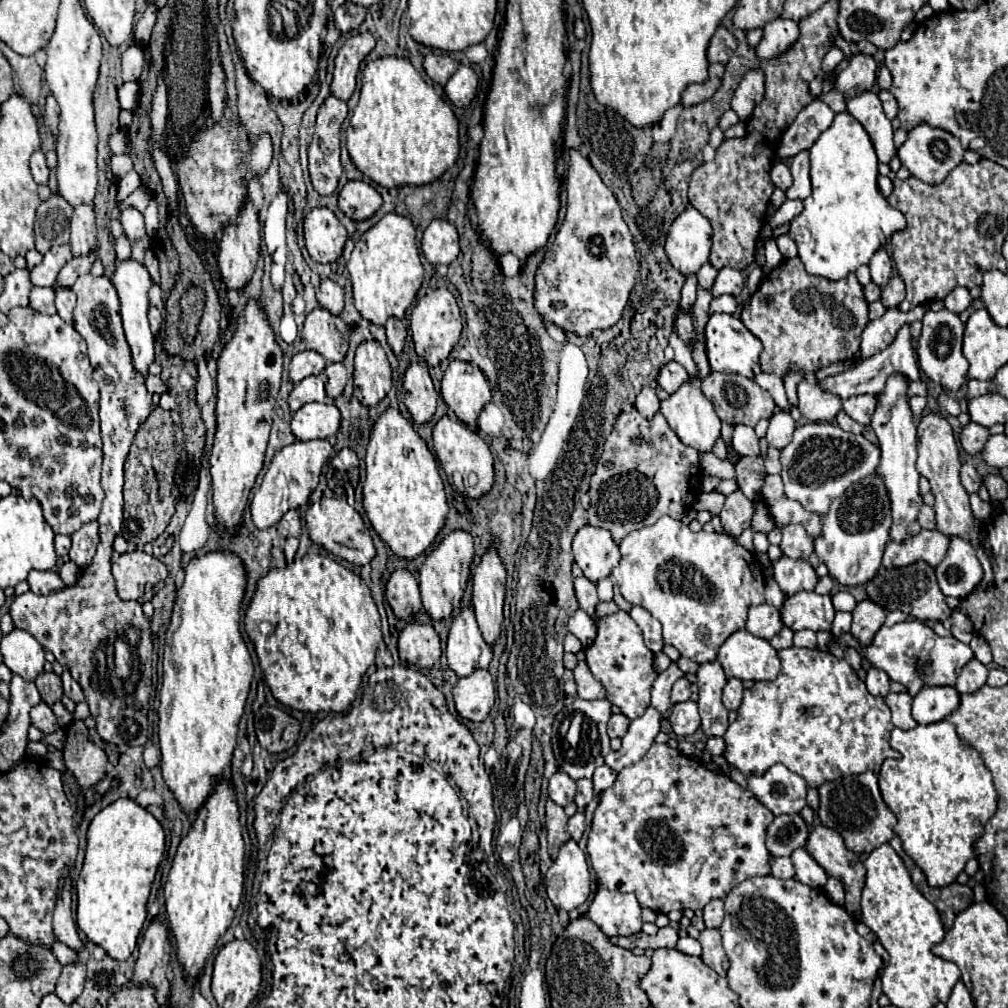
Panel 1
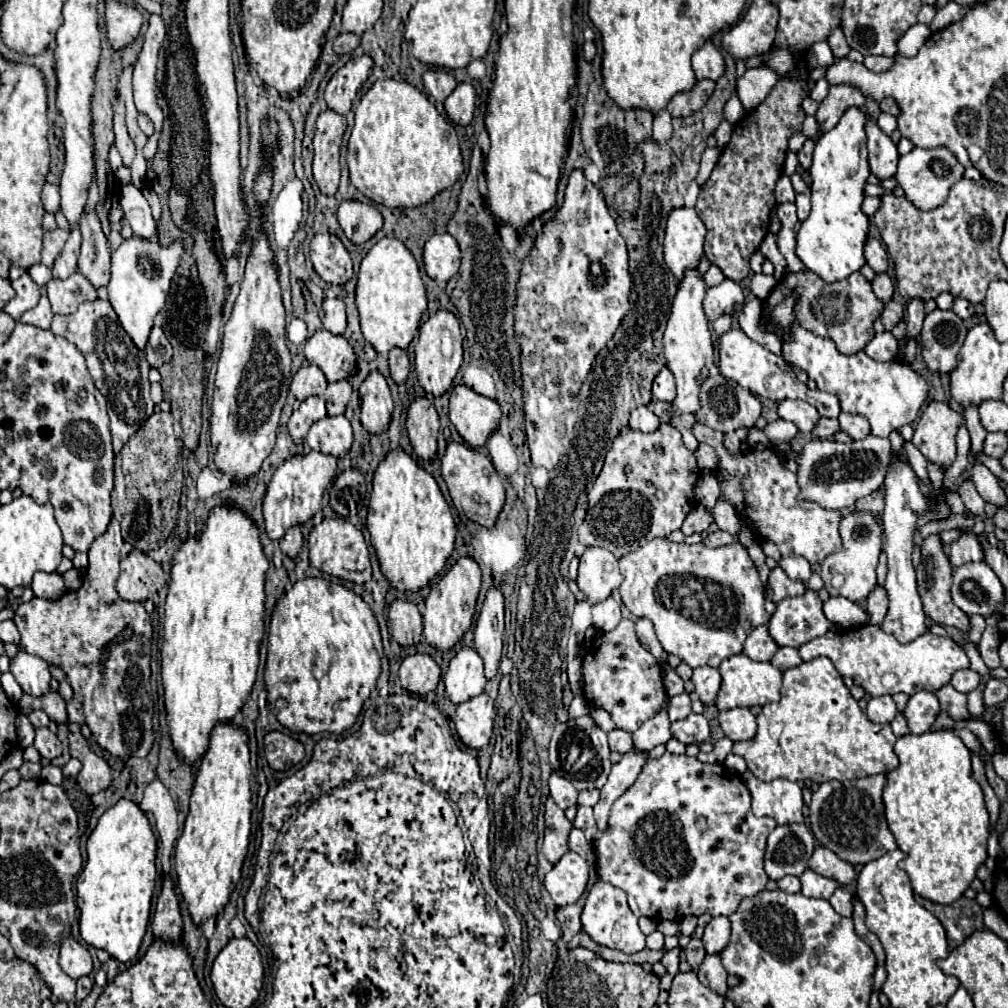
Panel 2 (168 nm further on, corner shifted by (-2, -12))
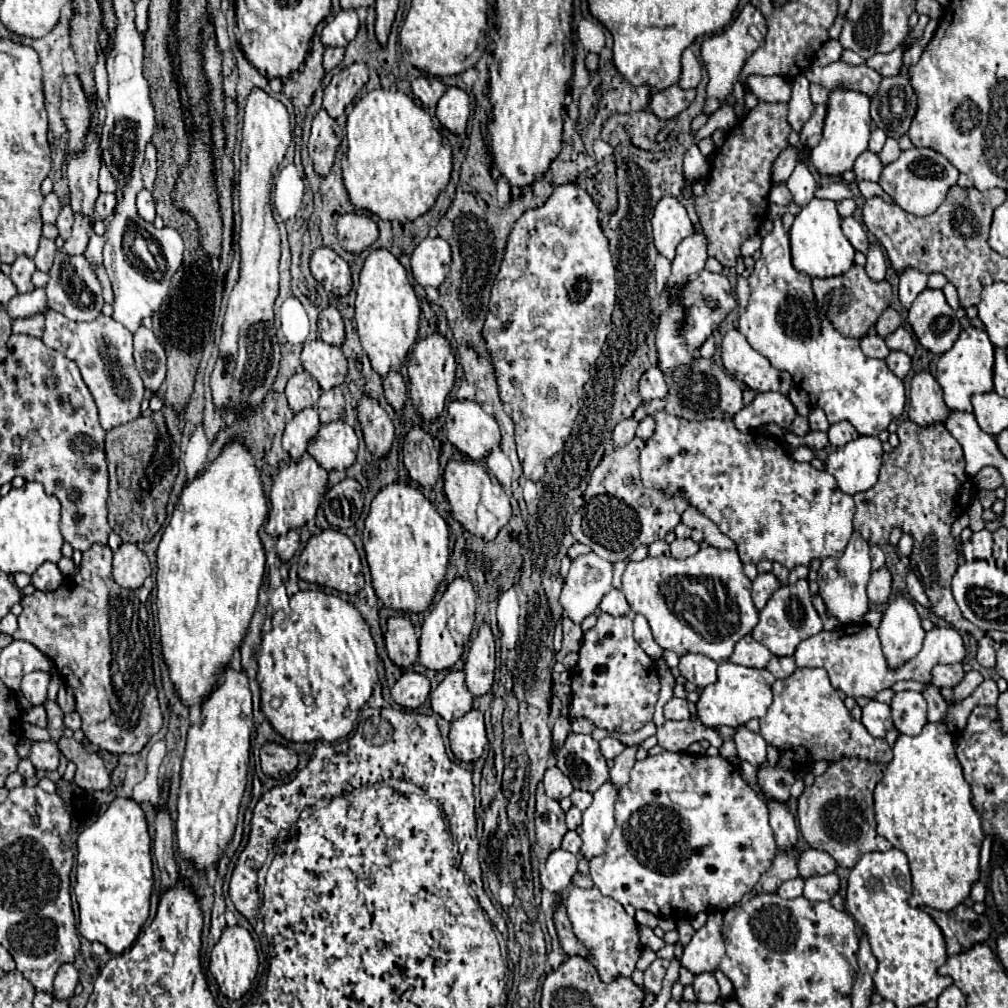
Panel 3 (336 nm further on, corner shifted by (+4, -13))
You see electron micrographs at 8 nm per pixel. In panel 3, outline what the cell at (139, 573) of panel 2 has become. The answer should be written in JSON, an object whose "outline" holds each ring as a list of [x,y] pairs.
{"outline":[[[122,544],[114,554],[112,574],[118,586],[126,590],[138,590],[152,574],[152,566],[148,562],[148,556],[138,546]]]}

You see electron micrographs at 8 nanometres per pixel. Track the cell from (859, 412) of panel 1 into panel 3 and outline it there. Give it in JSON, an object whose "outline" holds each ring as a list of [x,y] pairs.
{"outline":[[[836,422],[830,426],[828,430],[828,438],[832,448],[840,448],[852,440],[856,440],[860,434],[854,430],[854,426],[850,426],[850,422]]]}

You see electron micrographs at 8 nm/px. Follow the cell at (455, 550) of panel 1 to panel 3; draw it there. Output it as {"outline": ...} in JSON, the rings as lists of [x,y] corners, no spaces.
{"outline":[[[454,578],[440,600],[426,612],[426,618],[420,628],[420,664],[430,670],[446,670],[456,664],[456,660],[464,652],[464,644],[470,640],[470,632],[474,628],[474,612],[476,612],[476,594],[472,584],[466,578]]]}

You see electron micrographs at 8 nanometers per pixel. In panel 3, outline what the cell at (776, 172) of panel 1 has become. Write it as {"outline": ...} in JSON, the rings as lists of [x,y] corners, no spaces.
{"outline":[[[786,184],[772,186],[772,190],[770,190],[770,202],[778,204],[778,206],[790,206],[792,194],[790,194],[790,190],[786,188]]]}

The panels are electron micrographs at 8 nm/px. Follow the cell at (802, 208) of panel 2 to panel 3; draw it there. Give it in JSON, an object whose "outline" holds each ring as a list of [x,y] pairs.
{"outline":[[[796,164],[792,176],[786,182],[788,190],[794,196],[794,204],[798,204],[800,208],[804,208],[812,198],[814,198],[814,188],[816,188],[816,180],[810,172],[810,168],[806,164]]]}

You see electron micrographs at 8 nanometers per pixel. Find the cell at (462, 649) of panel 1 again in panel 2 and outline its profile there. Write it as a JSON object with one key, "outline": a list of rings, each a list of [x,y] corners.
{"outline":[[[462,647],[452,657],[448,671],[444,675],[446,697],[454,705],[460,705],[480,695],[484,691],[484,685],[486,685],[484,663],[480,655],[474,651],[474,647]]]}

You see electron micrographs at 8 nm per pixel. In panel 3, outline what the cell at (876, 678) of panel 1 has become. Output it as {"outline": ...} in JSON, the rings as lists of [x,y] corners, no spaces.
{"outline":[[[870,700],[862,708],[862,724],[872,736],[884,738],[886,732],[892,728],[892,716],[890,716],[890,706],[878,700]]]}

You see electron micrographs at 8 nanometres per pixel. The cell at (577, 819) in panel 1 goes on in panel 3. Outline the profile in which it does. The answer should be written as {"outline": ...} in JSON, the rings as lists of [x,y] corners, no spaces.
{"outline":[[[568,832],[568,834],[564,836],[564,840],[562,840],[562,848],[568,850],[568,852],[572,852],[572,854],[578,854],[580,848],[582,848],[580,836],[578,836],[576,832]]]}

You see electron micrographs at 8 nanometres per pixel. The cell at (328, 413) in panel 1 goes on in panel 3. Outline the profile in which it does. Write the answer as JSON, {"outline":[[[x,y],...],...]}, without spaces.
{"outline":[[[342,420],[320,426],[318,434],[310,440],[308,454],[326,470],[346,470],[358,450],[358,436],[354,428]]]}

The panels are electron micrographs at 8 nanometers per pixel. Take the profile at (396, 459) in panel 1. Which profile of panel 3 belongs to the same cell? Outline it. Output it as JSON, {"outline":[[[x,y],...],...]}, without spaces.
{"outline":[[[392,482],[384,486],[370,504],[370,514],[364,524],[364,550],[372,572],[372,586],[384,606],[402,612],[424,612],[446,576],[448,524],[420,488],[404,482]]]}

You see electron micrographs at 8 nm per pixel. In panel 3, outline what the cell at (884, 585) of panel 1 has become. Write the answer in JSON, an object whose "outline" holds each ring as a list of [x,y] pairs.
{"outline":[[[906,420],[898,428],[898,438],[900,446],[882,456],[878,482],[870,490],[854,494],[854,530],[858,530],[871,545],[884,545],[893,528],[906,526],[914,538],[910,556],[912,570],[930,598],[930,610],[956,630],[968,632],[980,640],[984,632],[958,614],[958,606],[954,606],[954,596],[950,594],[950,578],[958,568],[958,552],[956,542],[950,536],[950,526],[968,510],[970,496],[974,494],[974,484],[964,472],[962,446],[944,424],[920,428]]]}

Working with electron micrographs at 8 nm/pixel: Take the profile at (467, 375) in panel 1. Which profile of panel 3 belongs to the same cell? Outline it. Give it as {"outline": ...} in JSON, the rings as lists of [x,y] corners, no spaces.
{"outline":[[[452,400],[446,416],[448,440],[468,458],[480,460],[500,444],[496,418],[486,414],[478,402]]]}

